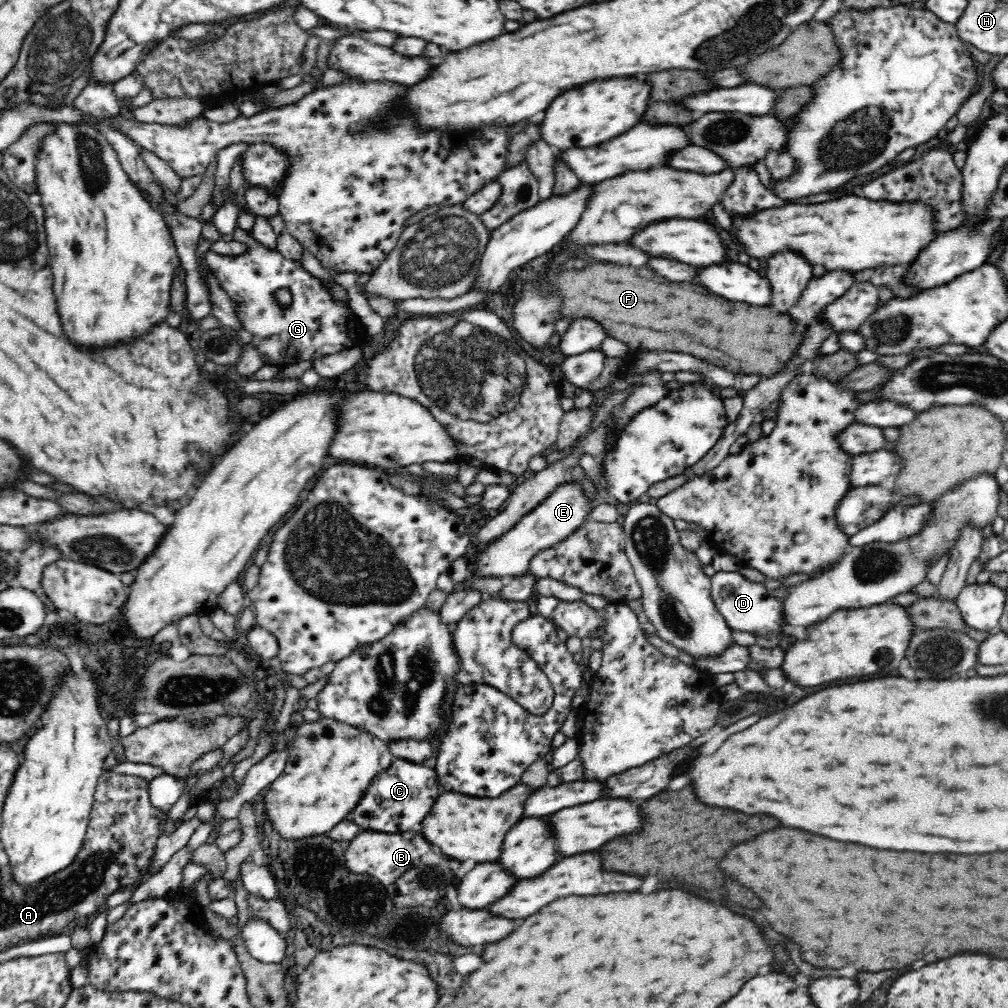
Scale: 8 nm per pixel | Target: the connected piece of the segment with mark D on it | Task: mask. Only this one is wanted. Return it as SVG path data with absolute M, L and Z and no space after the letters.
M716 571L711 581L711 595L716 608L726 619L728 626L734 630L750 632L754 636L780 637L785 625L783 600L770 595L770 589L763 582L750 581L744 575L734 571Z

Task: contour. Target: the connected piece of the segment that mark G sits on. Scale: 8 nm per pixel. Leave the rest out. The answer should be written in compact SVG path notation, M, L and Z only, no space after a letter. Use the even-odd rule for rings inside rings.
M237 227L233 235L237 242L246 244L244 254L216 256L210 250L203 262L216 274L230 297L242 328L252 334L251 346L264 354L262 366L282 369L297 362L313 362L329 354L360 348L371 339L364 324L352 312L347 296L333 297L336 282L331 284L308 273L299 260L287 259L282 252L264 247L250 232ZM280 288L289 288L292 293L289 307L280 308L274 299L274 292Z

